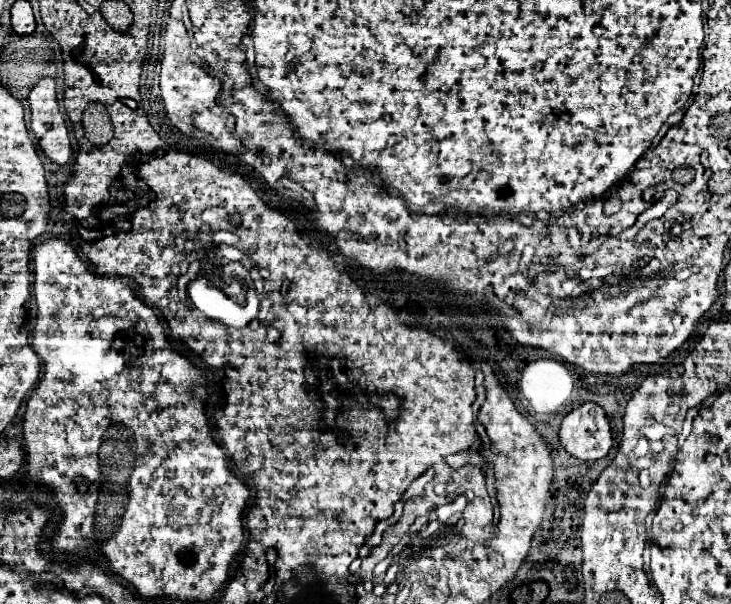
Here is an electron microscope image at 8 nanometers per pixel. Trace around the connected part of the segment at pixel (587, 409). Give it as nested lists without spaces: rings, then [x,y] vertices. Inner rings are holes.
[[[581,403],[571,409],[561,421],[559,441],[575,459],[597,461],[605,457],[613,445],[605,411],[597,403]]]

